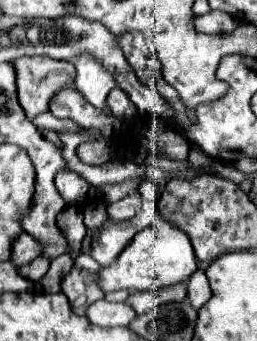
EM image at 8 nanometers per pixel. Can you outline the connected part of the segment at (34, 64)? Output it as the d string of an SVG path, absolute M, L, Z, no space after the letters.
M23 57L17 65L17 93L29 119L49 111L51 99L65 87L75 85L75 65L51 57Z

